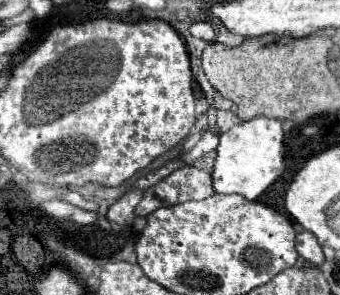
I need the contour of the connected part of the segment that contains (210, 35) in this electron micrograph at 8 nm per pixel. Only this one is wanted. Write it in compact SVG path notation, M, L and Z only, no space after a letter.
M196 21L196 23L192 23L190 33L192 33L194 37L204 39L204 41L210 41L210 43L216 39L216 33L214 33L212 25L210 25L210 23L206 23L206 21Z

